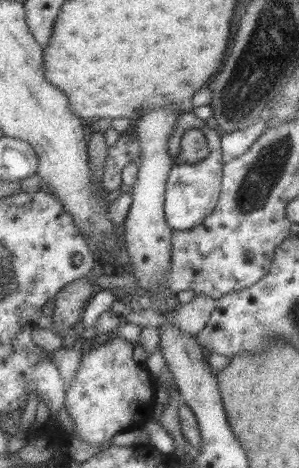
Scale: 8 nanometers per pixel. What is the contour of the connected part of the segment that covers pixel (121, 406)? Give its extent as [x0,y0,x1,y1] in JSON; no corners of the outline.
[63,336,157,448]

